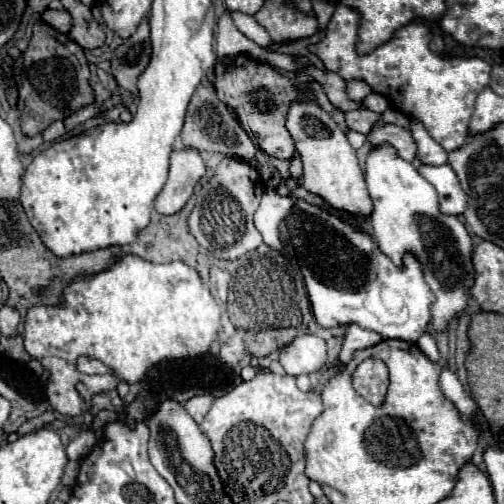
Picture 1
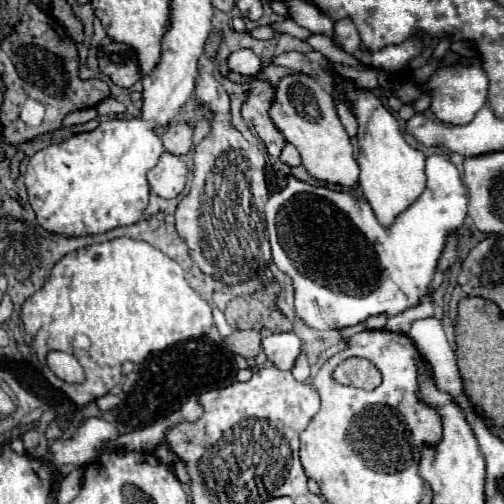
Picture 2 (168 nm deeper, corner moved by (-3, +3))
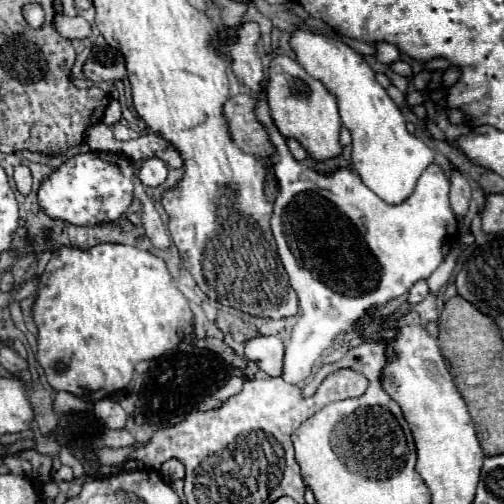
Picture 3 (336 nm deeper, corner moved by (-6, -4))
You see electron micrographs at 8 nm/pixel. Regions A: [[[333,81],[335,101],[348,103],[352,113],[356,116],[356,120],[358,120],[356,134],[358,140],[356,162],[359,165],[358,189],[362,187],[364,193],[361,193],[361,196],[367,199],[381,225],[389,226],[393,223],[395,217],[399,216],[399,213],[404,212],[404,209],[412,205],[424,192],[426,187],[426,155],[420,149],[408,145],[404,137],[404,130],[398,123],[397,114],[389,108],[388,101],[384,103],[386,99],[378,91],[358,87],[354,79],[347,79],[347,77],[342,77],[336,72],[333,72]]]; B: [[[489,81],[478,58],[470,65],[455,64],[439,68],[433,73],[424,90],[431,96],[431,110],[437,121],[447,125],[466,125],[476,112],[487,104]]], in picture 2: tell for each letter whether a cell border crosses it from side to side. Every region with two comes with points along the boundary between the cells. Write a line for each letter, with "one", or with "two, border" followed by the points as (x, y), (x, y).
A: one
B: one

